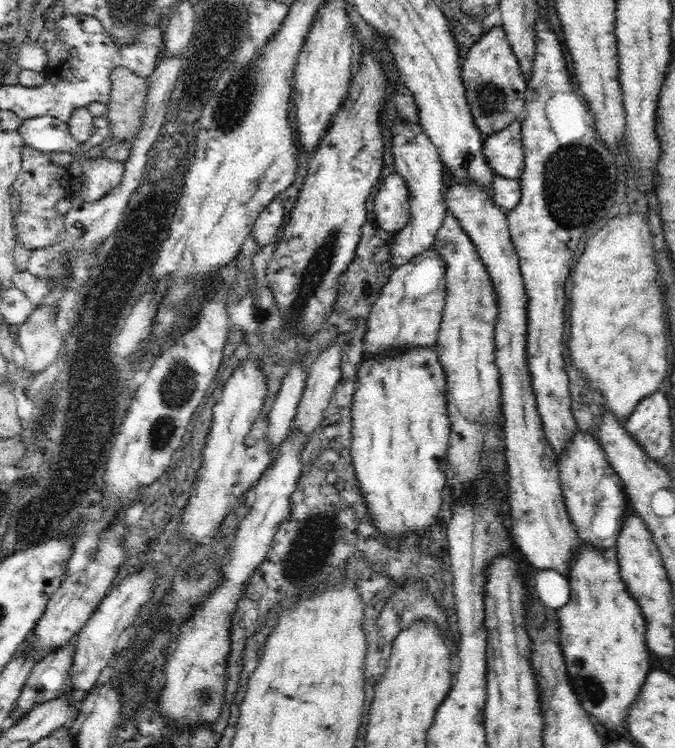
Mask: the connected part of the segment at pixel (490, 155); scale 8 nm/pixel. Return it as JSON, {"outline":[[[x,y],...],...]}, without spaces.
{"outline":[[[519,119],[513,120],[505,129],[489,134],[483,142],[482,153],[493,172],[519,180],[525,165]]]}

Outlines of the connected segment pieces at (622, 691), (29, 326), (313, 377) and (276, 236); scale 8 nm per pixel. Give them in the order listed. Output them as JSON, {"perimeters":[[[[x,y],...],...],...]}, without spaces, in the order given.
{"perimeters":[[[[582,543],[574,552],[574,560],[569,562],[570,587],[568,602],[557,609],[557,620],[560,622],[559,645],[562,649],[566,672],[582,708],[596,716],[602,726],[608,730],[620,730],[626,726],[626,710],[640,692],[640,686],[646,680],[650,670],[648,648],[646,648],[646,619],[638,602],[626,590],[626,584],[620,578],[620,567],[614,558],[606,558],[606,552]]],[[[50,302],[40,304],[17,330],[17,344],[25,354],[24,369],[34,374],[42,372],[57,360],[63,344],[56,327],[56,315]]],[[[332,342],[310,366],[303,397],[297,406],[293,426],[308,440],[323,419],[330,397],[341,377],[341,343]]],[[[275,198],[265,209],[261,210],[254,222],[251,234],[255,242],[262,247],[276,240],[281,241],[280,233],[286,220],[284,205],[280,199]]]]}

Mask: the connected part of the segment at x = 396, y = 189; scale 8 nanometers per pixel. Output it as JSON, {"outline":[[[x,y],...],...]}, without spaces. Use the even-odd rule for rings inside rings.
{"outline":[[[394,171],[383,180],[375,195],[374,208],[382,229],[396,233],[407,225],[410,218],[409,188],[402,175]]]}

